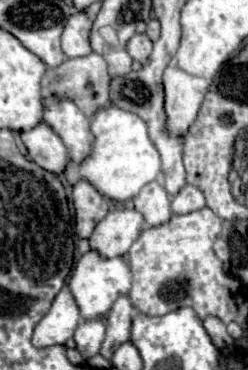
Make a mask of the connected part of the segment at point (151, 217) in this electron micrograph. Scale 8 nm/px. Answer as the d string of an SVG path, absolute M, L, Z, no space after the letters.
M160 182L146 184L140 190L140 194L132 200L132 204L144 216L148 226L166 224L170 220L170 216L172 216L168 192L164 192L164 186Z

